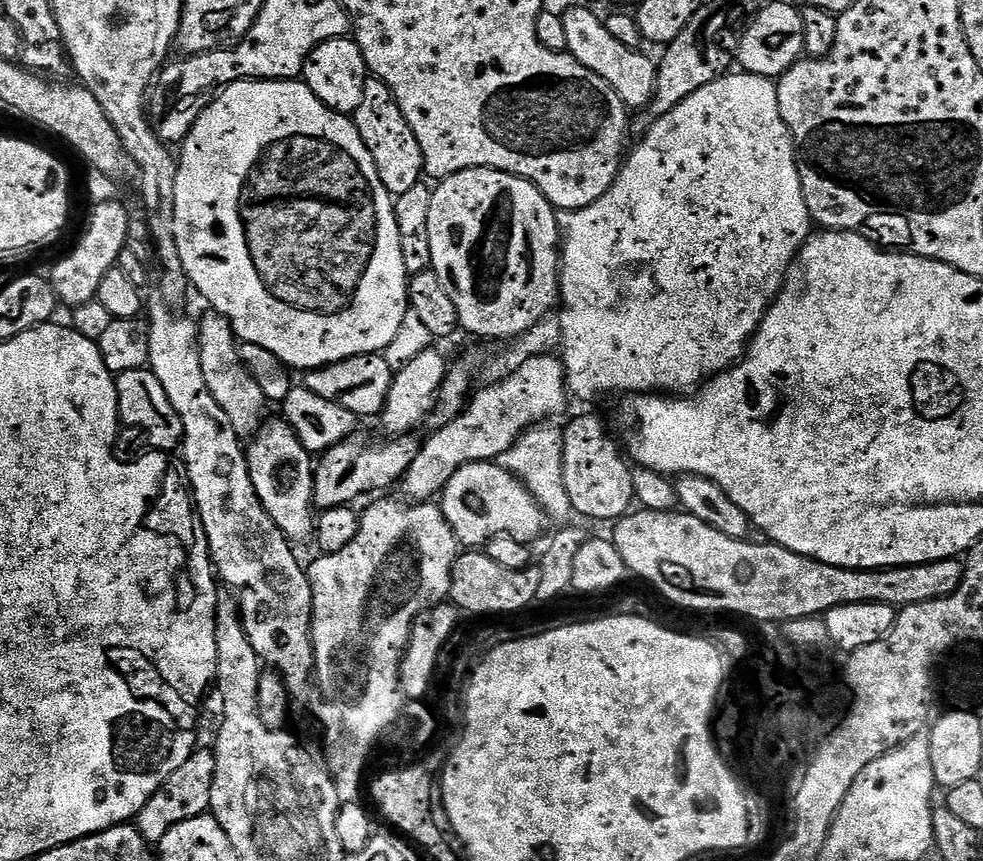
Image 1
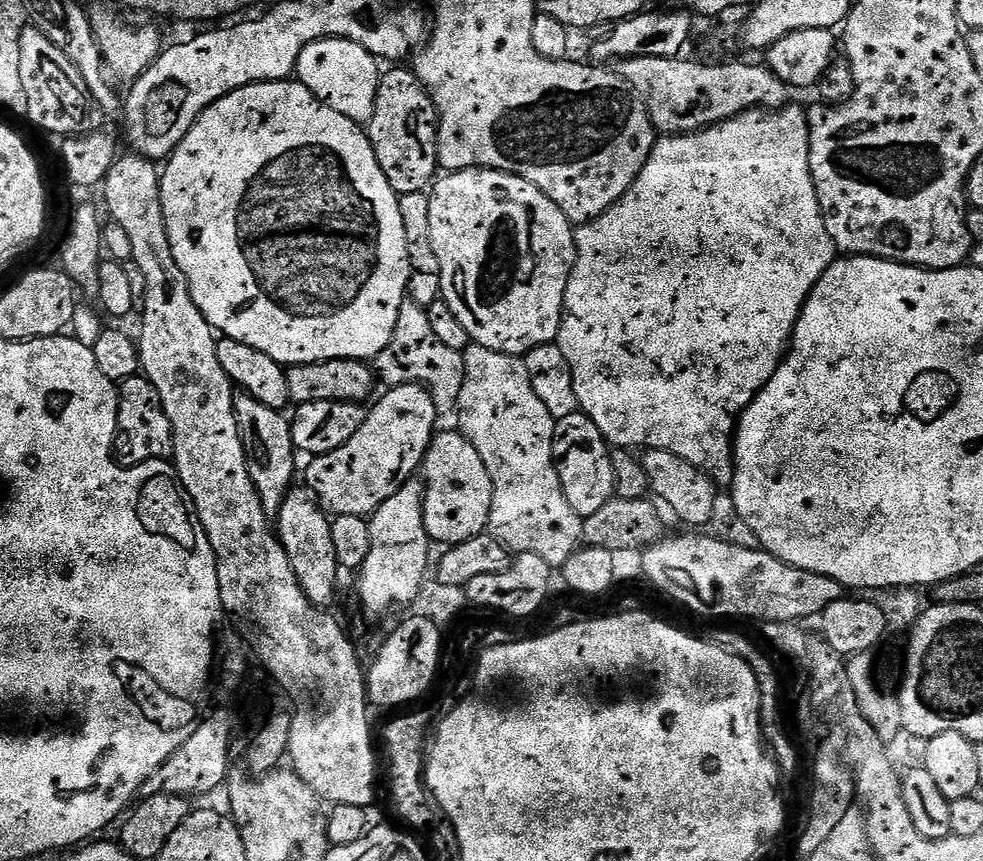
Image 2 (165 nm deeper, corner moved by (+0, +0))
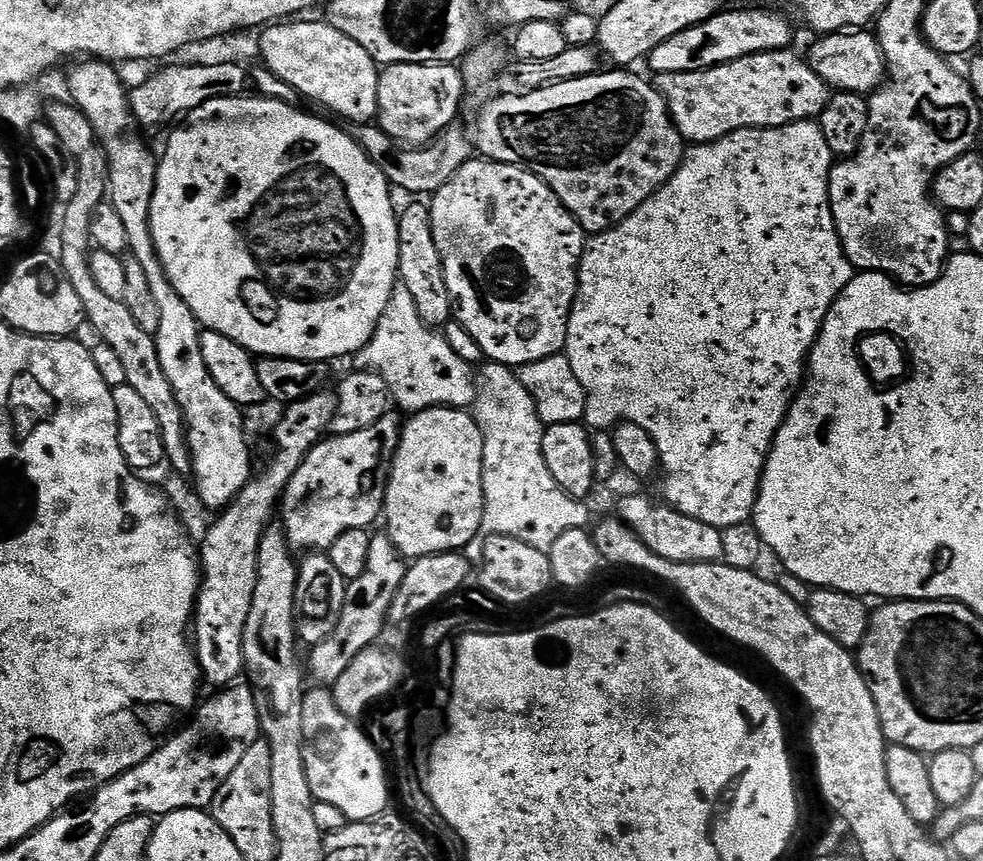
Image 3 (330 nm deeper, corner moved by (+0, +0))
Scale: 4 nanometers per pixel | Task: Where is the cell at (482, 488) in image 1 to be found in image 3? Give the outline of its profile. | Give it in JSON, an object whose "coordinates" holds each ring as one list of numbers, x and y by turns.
{"coordinates":[[427,408,403,421,382,513,383,523,388,523,386,535,401,556,413,562,426,555,459,552,480,535,483,461,482,430,471,411]]}

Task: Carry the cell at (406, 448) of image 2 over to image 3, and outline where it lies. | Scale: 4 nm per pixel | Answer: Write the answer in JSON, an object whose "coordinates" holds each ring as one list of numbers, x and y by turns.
{"coordinates":[[389,414,383,416,378,422,374,422,374,426,370,426,366,430,358,430,354,434,346,434,345,436,329,435,327,438,316,444,314,450,306,456,306,462,302,462,302,466,298,466,298,474,294,474,294,478,290,478,290,482,286,486,282,497,282,523,284,532,288,536,288,543,292,545,293,549,300,550,327,550,333,542,337,541,342,534,346,534,346,530,358,530,359,528,371,529,372,523,375,520,381,519,384,511,384,499,386,498,386,490,388,489,388,475,392,469,392,459,398,450,398,442,400,441,400,430,402,427,401,421,394,418,395,415]]}

